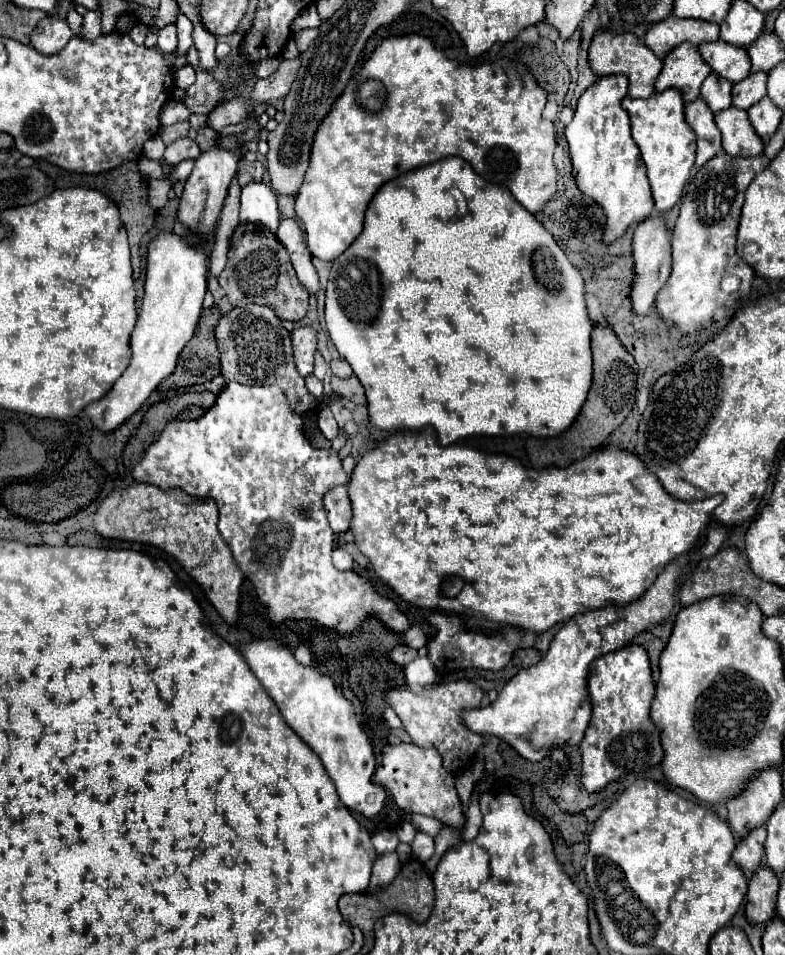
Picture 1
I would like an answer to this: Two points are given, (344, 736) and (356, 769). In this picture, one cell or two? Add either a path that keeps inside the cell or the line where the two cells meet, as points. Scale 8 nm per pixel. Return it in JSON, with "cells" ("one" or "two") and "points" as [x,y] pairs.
{"cells":"one","points":[[351,753]]}

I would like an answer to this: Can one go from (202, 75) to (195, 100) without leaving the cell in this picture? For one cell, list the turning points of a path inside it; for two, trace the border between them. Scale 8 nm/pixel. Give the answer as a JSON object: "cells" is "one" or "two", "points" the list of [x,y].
{"cells":"one","points":[[197,98]]}

